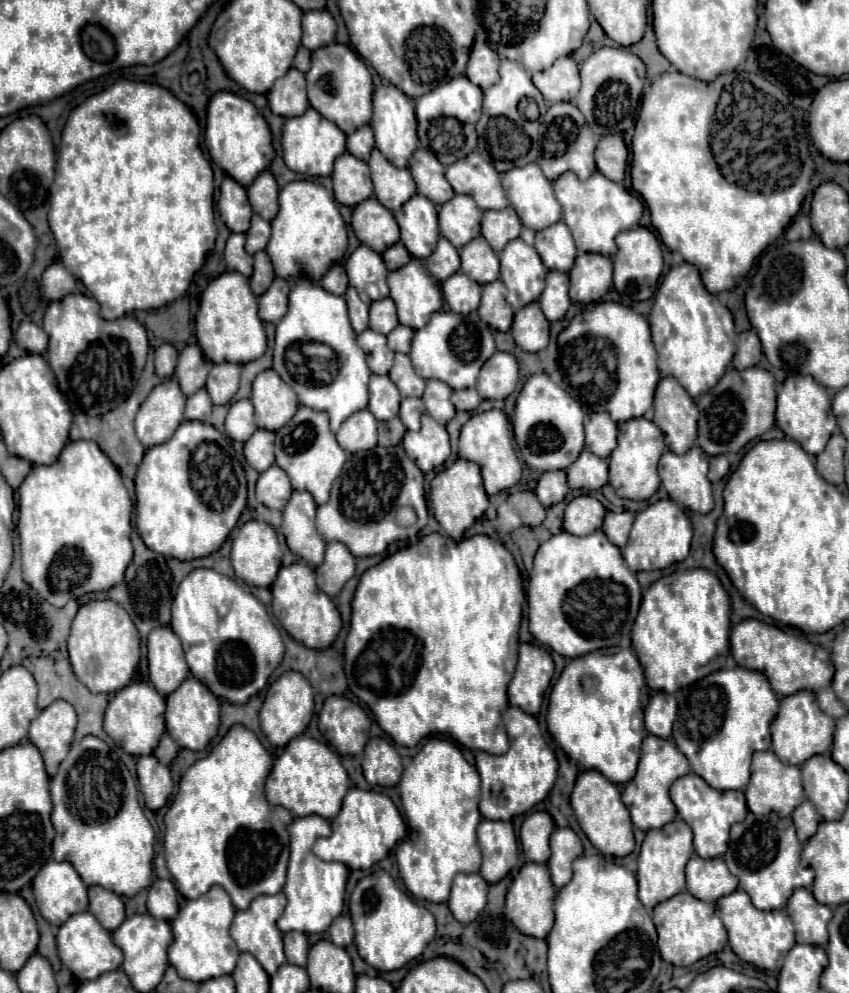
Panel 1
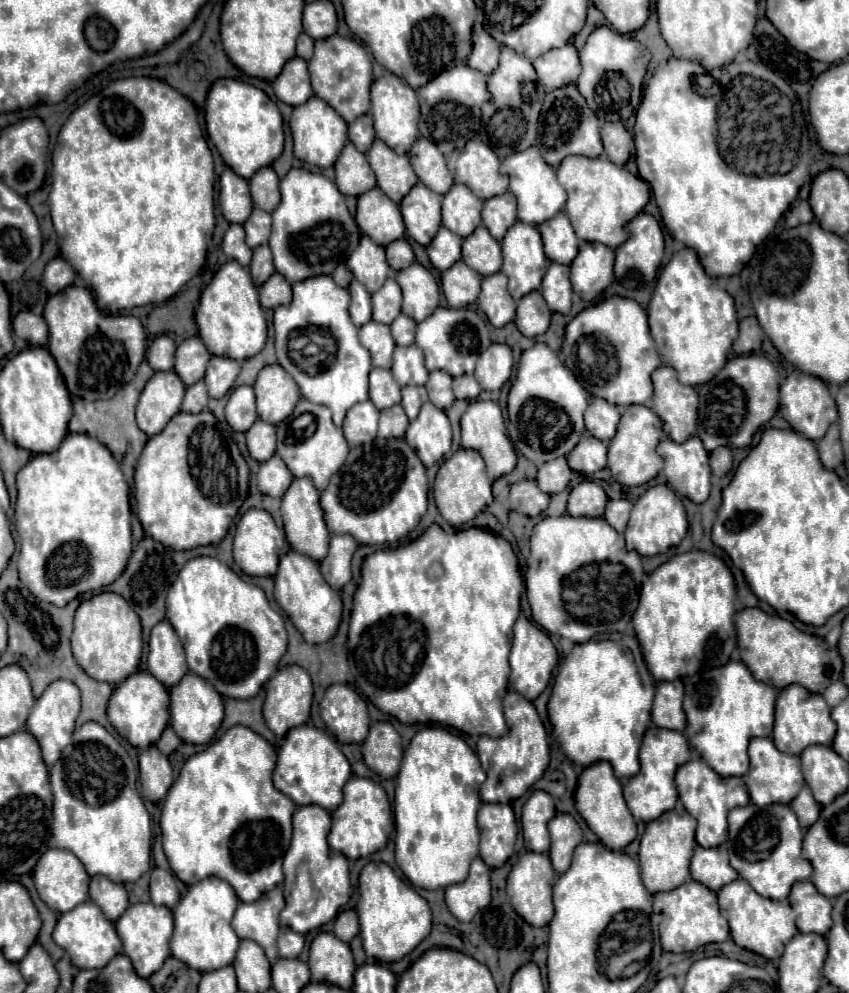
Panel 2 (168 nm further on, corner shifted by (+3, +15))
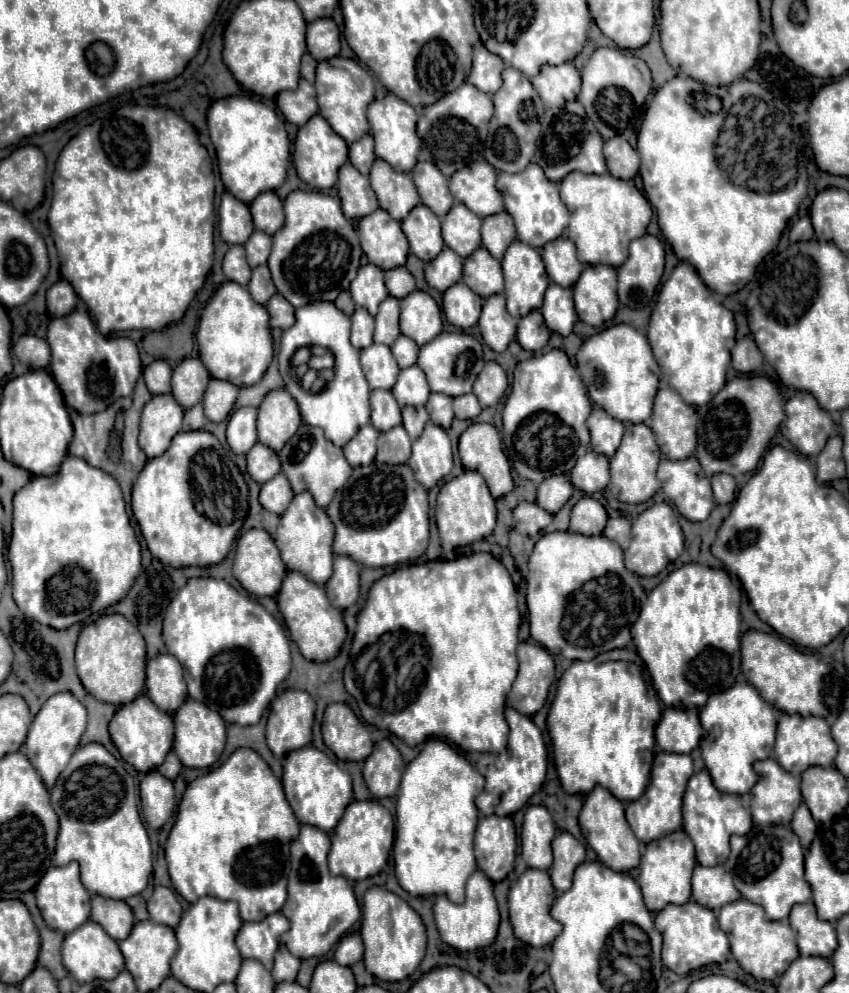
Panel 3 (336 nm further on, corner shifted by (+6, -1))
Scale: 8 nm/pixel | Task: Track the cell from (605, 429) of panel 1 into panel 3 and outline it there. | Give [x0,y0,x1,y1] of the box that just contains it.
[588,406,624,458]

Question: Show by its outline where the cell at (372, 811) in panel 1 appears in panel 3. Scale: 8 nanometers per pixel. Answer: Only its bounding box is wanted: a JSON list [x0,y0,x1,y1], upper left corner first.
[328,800,394,880]

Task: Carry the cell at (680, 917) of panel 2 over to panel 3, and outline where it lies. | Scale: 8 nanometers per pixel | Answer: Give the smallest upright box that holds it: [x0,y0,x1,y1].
[656,900,730,974]

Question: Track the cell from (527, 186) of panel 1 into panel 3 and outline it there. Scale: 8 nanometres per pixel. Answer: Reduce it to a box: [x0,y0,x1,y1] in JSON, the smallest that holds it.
[496,164,568,248]

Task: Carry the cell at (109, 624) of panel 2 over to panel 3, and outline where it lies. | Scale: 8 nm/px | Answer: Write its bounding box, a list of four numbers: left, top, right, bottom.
[76,614,146,706]

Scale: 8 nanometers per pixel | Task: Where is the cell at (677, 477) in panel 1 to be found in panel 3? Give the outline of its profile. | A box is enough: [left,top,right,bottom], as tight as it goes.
[658,458,714,522]

